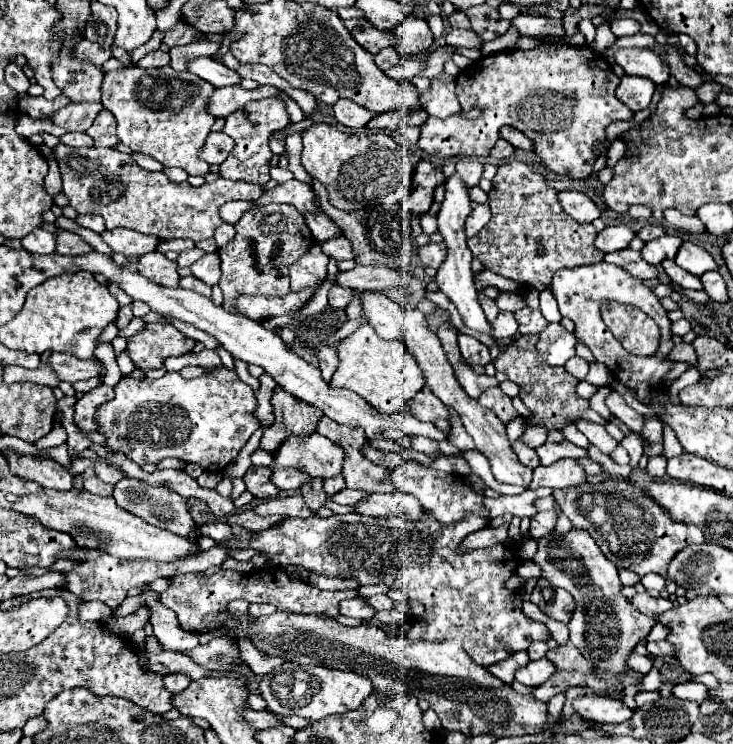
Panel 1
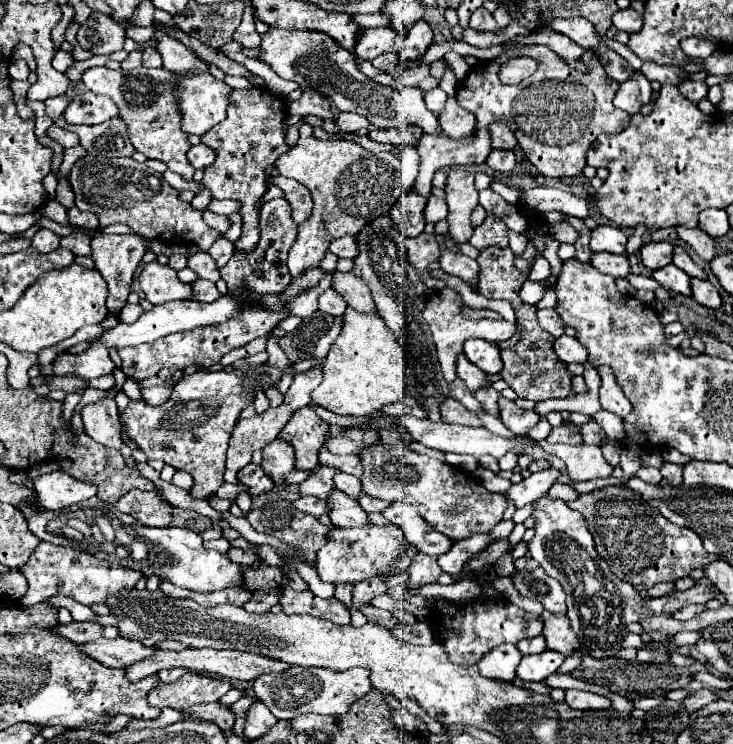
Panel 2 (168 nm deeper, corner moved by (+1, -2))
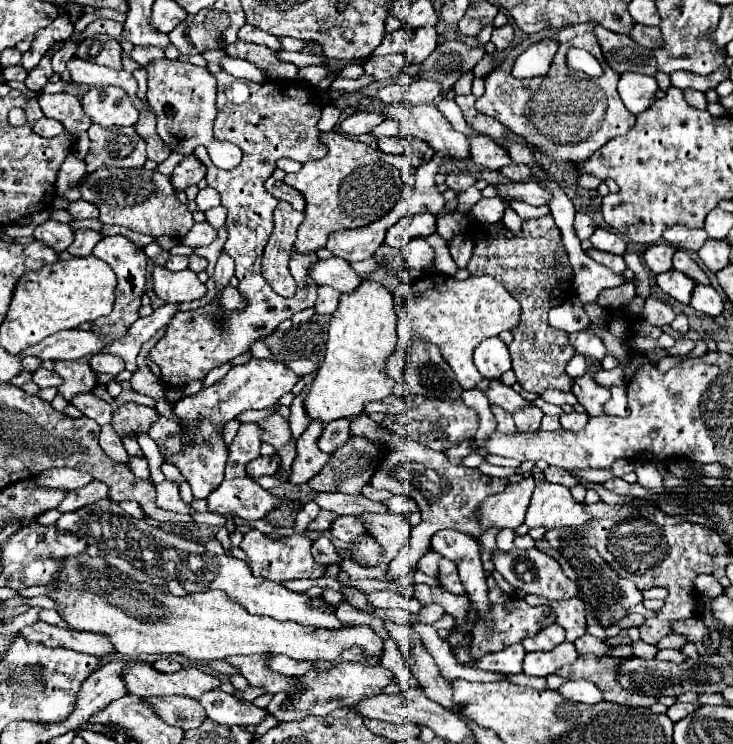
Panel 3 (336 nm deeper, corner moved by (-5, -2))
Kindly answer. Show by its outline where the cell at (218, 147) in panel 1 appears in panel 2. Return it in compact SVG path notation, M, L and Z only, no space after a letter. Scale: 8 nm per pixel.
M194 145L188 149L186 153L188 161L192 163L192 167L196 169L206 169L208 165L212 165L212 161L216 159L216 153L212 149L208 149L206 145Z

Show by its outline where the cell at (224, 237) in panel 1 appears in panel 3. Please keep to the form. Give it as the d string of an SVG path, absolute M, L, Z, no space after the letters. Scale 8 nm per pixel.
M222 253L216 261L216 269L214 269L214 281L216 281L216 293L226 287L226 283L234 277L234 261L230 255Z

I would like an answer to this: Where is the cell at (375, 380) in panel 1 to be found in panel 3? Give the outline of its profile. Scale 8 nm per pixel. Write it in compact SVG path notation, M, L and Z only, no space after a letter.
M368 279L348 295L340 297L340 305L332 315L326 357L304 401L310 419L324 423L348 417L354 419L364 413L364 405L388 397L396 383L386 373L386 361L396 351L396 313L392 309L392 295L378 283Z

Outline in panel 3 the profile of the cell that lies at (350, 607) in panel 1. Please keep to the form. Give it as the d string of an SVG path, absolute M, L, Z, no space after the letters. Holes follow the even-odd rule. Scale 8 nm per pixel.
M366 413L352 419L350 429L352 429L352 435L366 437L368 441L374 441L376 445L378 443L384 445L382 457L378 461L378 467L376 467L372 479L370 479L370 485L374 489L386 489L392 495L394 495L394 487L402 487L402 495L410 495L420 507L422 523L412 529L410 543L402 547L398 557L392 559L386 569L386 577L390 581L404 577L410 569L416 567L418 559L430 549L430 539L434 533L438 533L442 529L456 529L460 533L474 537L474 539L480 539L482 533L488 531L478 521L478 509L486 497L500 493L508 485L506 479L486 477L478 469L452 465L444 451L432 451L424 443L414 443L414 441L410 441L390 429L384 429L382 425L374 423ZM394 449L398 455L396 461L394 461ZM416 455L420 455L420 457L416 457Z

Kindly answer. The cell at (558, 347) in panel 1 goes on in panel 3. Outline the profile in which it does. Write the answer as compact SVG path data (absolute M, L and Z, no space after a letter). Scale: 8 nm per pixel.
M580 331L580 333L572 333L570 335L570 345L574 347L574 351L582 357L590 357L594 363L602 361L606 357L606 349L602 345L602 341L594 335L590 335L588 331Z

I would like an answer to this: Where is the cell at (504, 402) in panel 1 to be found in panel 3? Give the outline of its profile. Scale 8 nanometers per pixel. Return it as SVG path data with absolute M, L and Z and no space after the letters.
M528 405L524 409L516 409L514 411L514 423L518 433L528 433L528 431L538 431L540 429L540 419L542 419L542 411L534 405Z

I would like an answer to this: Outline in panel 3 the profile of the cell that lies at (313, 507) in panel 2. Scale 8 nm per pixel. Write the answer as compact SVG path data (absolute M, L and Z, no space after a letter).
M318 493L314 503L320 509L334 511L336 515L360 515L360 513L384 513L382 503L374 503L362 495L344 495L344 493Z

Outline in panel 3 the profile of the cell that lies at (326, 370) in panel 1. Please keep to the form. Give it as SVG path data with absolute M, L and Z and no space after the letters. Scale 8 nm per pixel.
M242 423L234 441L228 447L228 463L226 463L226 479L244 477L246 463L260 457L264 429L258 423Z

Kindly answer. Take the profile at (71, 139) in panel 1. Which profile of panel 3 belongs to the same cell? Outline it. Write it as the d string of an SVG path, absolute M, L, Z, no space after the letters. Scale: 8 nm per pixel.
M42 119L42 121L36 121L34 125L34 131L38 135L44 135L44 137L56 137L60 133L64 133L64 127L58 123L58 121L52 121L52 119Z

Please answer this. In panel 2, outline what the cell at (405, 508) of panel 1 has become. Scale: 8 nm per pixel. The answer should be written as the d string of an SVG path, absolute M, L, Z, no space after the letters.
M394 501L390 503L390 507L382 513L384 517L388 517L394 525L402 527L406 533L406 539L412 541L422 553L426 555L442 555L452 547L452 539L444 537L442 533L430 529L426 525L426 521L422 521L422 517L418 515L418 511L402 501Z

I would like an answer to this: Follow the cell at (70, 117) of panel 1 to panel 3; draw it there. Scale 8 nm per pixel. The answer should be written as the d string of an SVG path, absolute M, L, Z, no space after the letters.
M92 87L82 97L82 109L92 123L102 127L134 125L138 119L136 107L118 87Z

